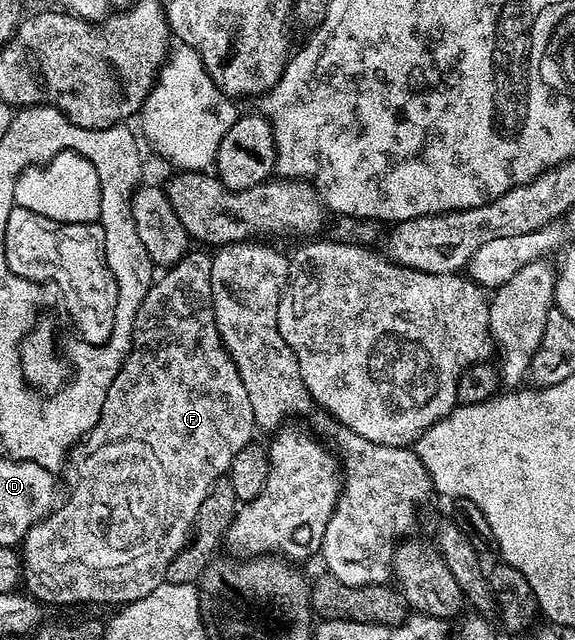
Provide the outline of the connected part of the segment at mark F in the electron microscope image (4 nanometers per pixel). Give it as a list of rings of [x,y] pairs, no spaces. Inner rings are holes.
[[[195,250],[188,251],[187,255],[182,256],[175,263],[175,267],[168,268],[162,273],[163,277],[156,279],[152,283],[151,289],[145,294],[145,298],[141,302],[141,306],[137,310],[135,315],[135,325],[131,331],[131,351],[127,353],[125,362],[121,366],[121,370],[117,374],[117,378],[113,378],[113,382],[109,386],[109,390],[105,394],[105,402],[103,403],[103,410],[100,416],[100,429],[105,429],[117,436],[119,436],[119,448],[103,448],[99,452],[99,456],[103,461],[100,462],[99,468],[91,468],[91,464],[87,460],[93,460],[97,456],[95,449],[90,448],[87,442],[80,442],[71,449],[70,463],[66,465],[65,473],[67,472],[67,488],[71,493],[66,496],[65,499],[56,507],[55,511],[50,512],[48,516],[44,516],[43,519],[38,520],[36,524],[27,532],[27,535],[23,537],[21,541],[21,580],[25,585],[27,583],[26,591],[30,595],[34,596],[36,600],[42,602],[44,605],[50,606],[50,604],[115,604],[114,606],[122,606],[124,604],[132,604],[137,602],[137,598],[145,598],[145,594],[153,594],[153,590],[157,590],[157,586],[164,583],[167,578],[167,572],[172,568],[173,561],[171,560],[180,555],[186,549],[189,543],[189,537],[193,532],[193,525],[197,518],[197,510],[201,510],[201,502],[205,502],[205,494],[209,494],[209,490],[214,486],[218,480],[224,479],[230,473],[231,463],[233,462],[233,454],[237,454],[241,450],[241,446],[252,443],[253,434],[256,435],[257,429],[255,426],[255,419],[253,418],[253,406],[249,406],[249,393],[245,391],[245,382],[241,382],[241,374],[237,374],[237,366],[229,358],[229,354],[225,350],[225,346],[221,342],[219,337],[219,331],[217,330],[217,322],[215,321],[215,315],[213,314],[213,306],[211,305],[211,256],[208,253],[195,252]],[[131,432],[159,432],[159,456],[155,453],[155,448],[151,444],[146,444],[139,436],[134,436]]]

